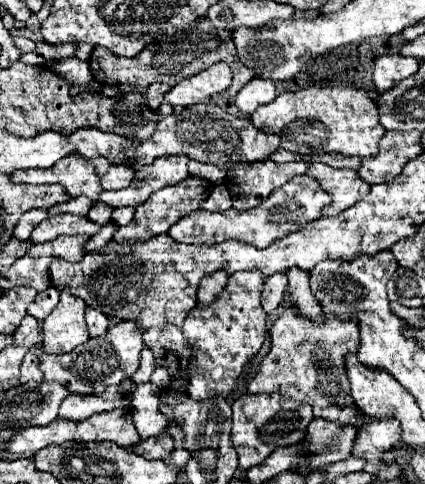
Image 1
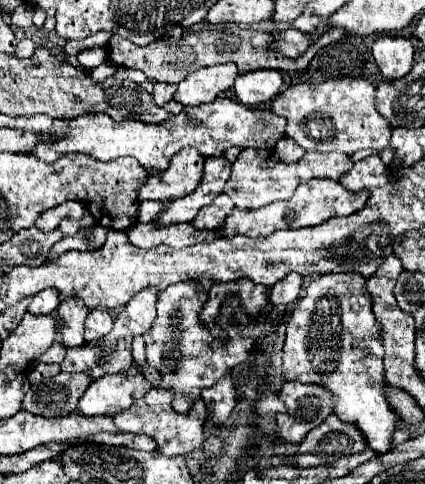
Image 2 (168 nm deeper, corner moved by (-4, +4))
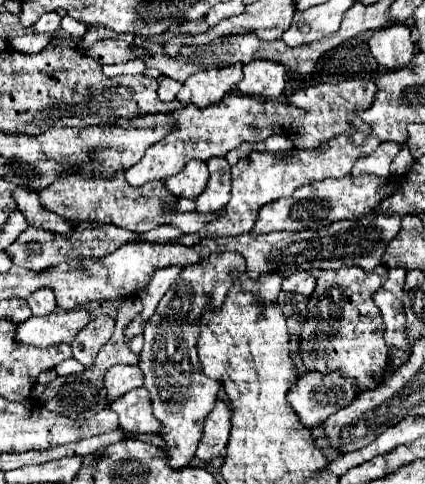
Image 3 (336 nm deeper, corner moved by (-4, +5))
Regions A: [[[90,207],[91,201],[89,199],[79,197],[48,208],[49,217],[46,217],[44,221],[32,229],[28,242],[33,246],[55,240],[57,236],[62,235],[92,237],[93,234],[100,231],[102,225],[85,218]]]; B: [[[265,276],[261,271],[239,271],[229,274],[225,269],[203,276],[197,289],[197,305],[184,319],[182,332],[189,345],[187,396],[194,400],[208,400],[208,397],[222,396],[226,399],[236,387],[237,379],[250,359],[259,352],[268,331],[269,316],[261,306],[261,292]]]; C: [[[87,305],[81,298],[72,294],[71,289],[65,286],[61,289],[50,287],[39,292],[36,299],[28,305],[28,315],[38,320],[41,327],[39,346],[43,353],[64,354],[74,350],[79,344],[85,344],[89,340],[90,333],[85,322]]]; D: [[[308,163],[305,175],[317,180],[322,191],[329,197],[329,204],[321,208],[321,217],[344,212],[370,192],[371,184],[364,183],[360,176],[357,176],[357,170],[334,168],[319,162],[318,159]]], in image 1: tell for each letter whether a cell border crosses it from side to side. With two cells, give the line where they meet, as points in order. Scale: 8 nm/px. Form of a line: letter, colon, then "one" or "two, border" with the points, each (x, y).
A: two, border (49, 216), (65, 212), (84, 216)
B: two, border (230, 275), (224, 287), (210, 303), (197, 305)
C: two, border (59, 289), (57, 304), (40, 324)
D: one

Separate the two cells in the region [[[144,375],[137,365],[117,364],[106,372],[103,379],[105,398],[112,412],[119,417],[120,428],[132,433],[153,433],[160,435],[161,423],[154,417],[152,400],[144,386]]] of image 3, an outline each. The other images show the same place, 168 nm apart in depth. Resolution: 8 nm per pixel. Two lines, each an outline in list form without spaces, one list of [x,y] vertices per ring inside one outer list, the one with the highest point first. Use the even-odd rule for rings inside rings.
[[[113,365],[103,379],[107,404],[144,386],[144,380],[144,375],[137,365]]]
[[[143,386],[109,403],[112,412],[119,417],[120,428],[132,433],[160,435],[161,423],[154,417],[152,400]]]

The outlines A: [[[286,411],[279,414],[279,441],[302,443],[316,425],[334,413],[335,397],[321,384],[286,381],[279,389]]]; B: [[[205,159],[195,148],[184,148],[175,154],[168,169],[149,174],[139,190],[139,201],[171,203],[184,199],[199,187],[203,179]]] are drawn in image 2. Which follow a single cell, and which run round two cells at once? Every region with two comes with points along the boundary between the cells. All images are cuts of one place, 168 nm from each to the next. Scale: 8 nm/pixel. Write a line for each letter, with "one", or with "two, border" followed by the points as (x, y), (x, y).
A: one
B: one

